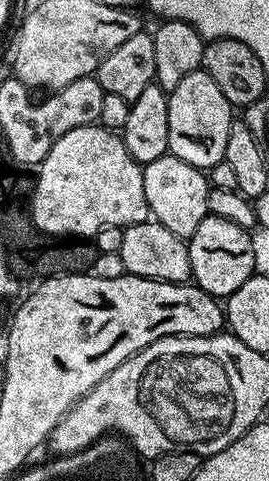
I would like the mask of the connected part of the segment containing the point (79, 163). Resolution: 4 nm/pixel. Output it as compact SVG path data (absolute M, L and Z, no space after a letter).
M100 124L75 128L71 132L67 132L67 136L62 136L61 139L55 140L55 148L51 148L51 152L47 152L47 156L42 160L39 169L36 171L35 185L31 195L31 209L33 212L33 222L41 229L41 232L54 236L94 236L104 226L134 226L140 222L150 221L151 218L147 196L143 196L142 163L135 161L131 156L131 152L127 152L125 142L121 139L120 133L107 130Z

